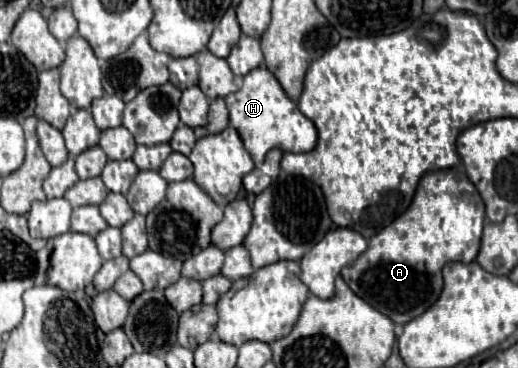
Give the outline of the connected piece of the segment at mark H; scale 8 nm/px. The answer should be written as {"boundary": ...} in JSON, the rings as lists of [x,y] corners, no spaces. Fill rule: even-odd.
{"boundary":[[[259,66],[243,76],[239,90],[229,94],[225,102],[229,110],[229,124],[237,130],[255,166],[263,164],[263,158],[271,148],[279,148],[283,152],[309,152],[317,144],[315,124],[301,114],[297,104],[283,92],[277,78],[265,66]]]}

